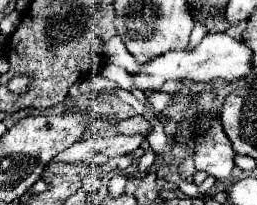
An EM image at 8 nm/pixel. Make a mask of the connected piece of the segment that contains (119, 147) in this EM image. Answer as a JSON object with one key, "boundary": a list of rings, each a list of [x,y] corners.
{"boundary":[[[136,133],[136,135],[116,135],[116,137],[92,137],[88,141],[78,141],[66,151],[58,153],[54,161],[74,161],[74,163],[86,163],[86,165],[102,165],[110,157],[118,157],[130,151],[136,151],[144,141],[148,139],[148,133]]]}

